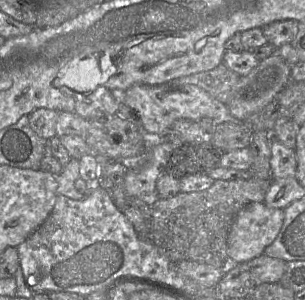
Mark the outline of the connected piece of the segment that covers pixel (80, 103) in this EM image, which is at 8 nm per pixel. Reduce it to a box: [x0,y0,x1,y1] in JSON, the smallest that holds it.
[58,86,120,119]

